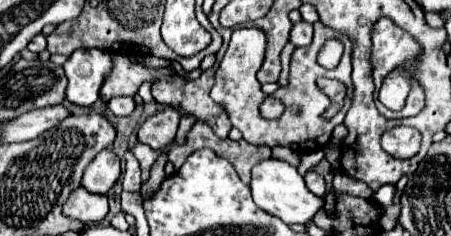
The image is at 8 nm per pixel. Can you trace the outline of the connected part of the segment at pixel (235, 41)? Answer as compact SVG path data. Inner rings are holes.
M320 20L314 24L314 40L310 46L306 48L296 48L294 50L294 58L292 58L292 76L290 76L290 84L284 88L278 88L278 100L282 100L284 104L284 112L278 120L266 120L260 116L260 104L264 102L264 92L260 90L260 82L256 77L262 62L264 62L264 52L266 52L266 34L260 28L236 28L232 32L230 38L230 46L216 70L216 84L212 86L212 100L222 104L232 120L232 126L236 126L244 140L256 146L288 146L294 150L300 150L300 144L306 142L306 152L312 152L322 146L328 144L332 128L336 124L342 124L350 102L352 102L352 80L350 80L350 72L352 72L352 42L350 38L346 38L346 34L338 34L336 30L330 30L330 26L324 26ZM330 36L338 36L344 42L344 56L342 62L338 64L338 68L334 70L326 70L316 62L316 54L320 50L320 46L330 38ZM318 78L336 78L340 82L344 82L348 86L348 96L344 102L344 108L332 118L332 120L322 120L322 112L328 108L330 100L324 92L318 90L316 80Z

